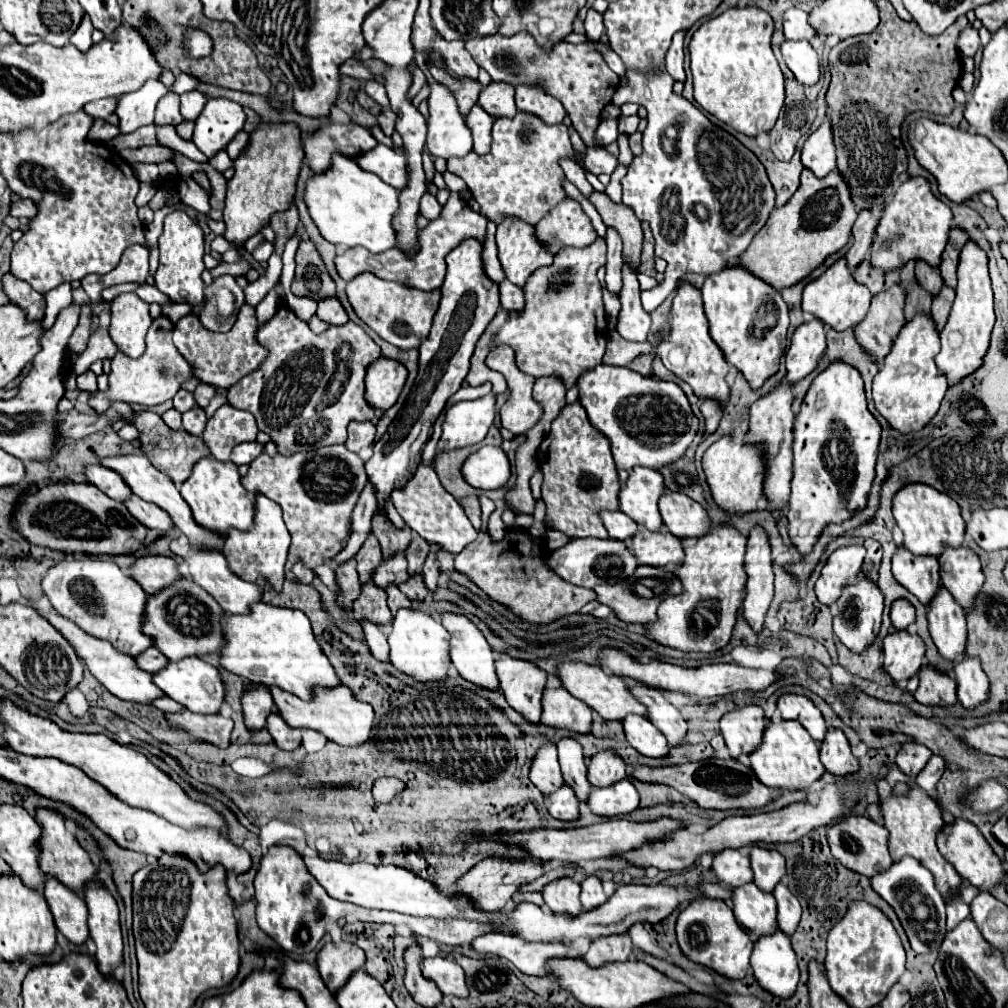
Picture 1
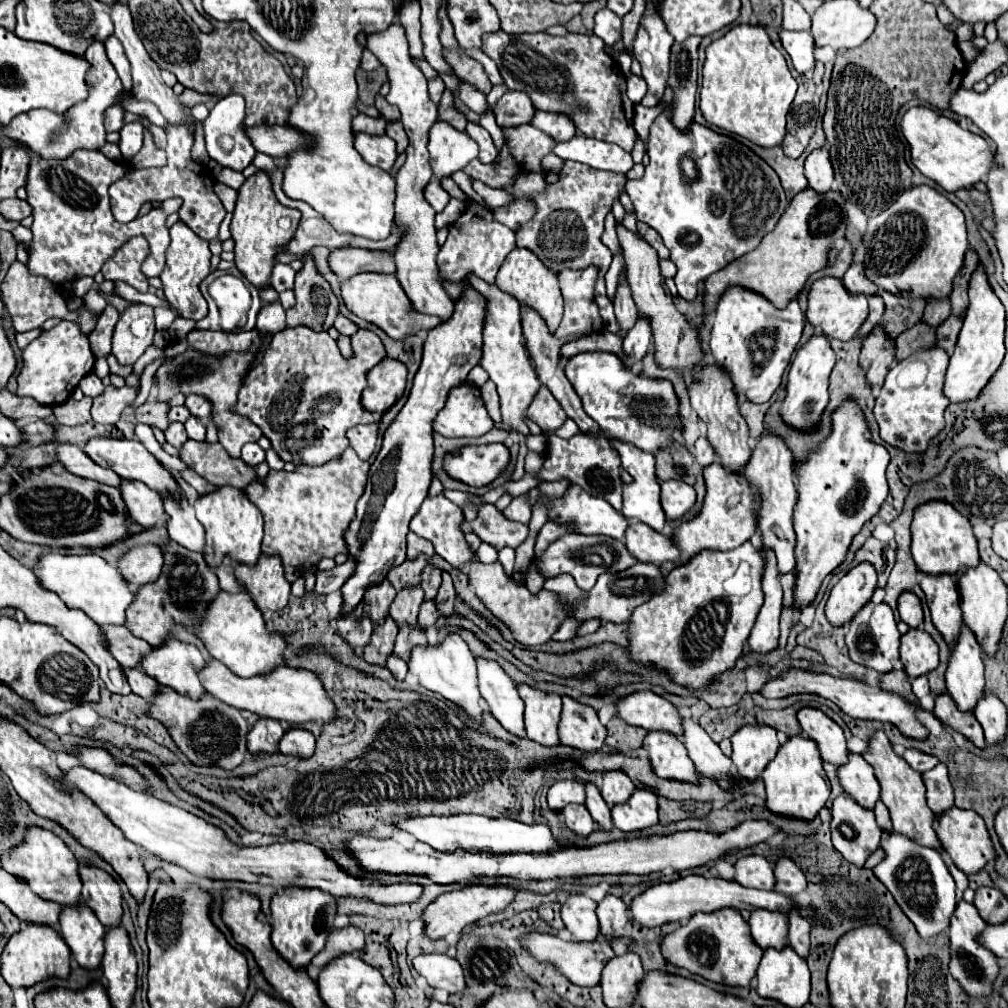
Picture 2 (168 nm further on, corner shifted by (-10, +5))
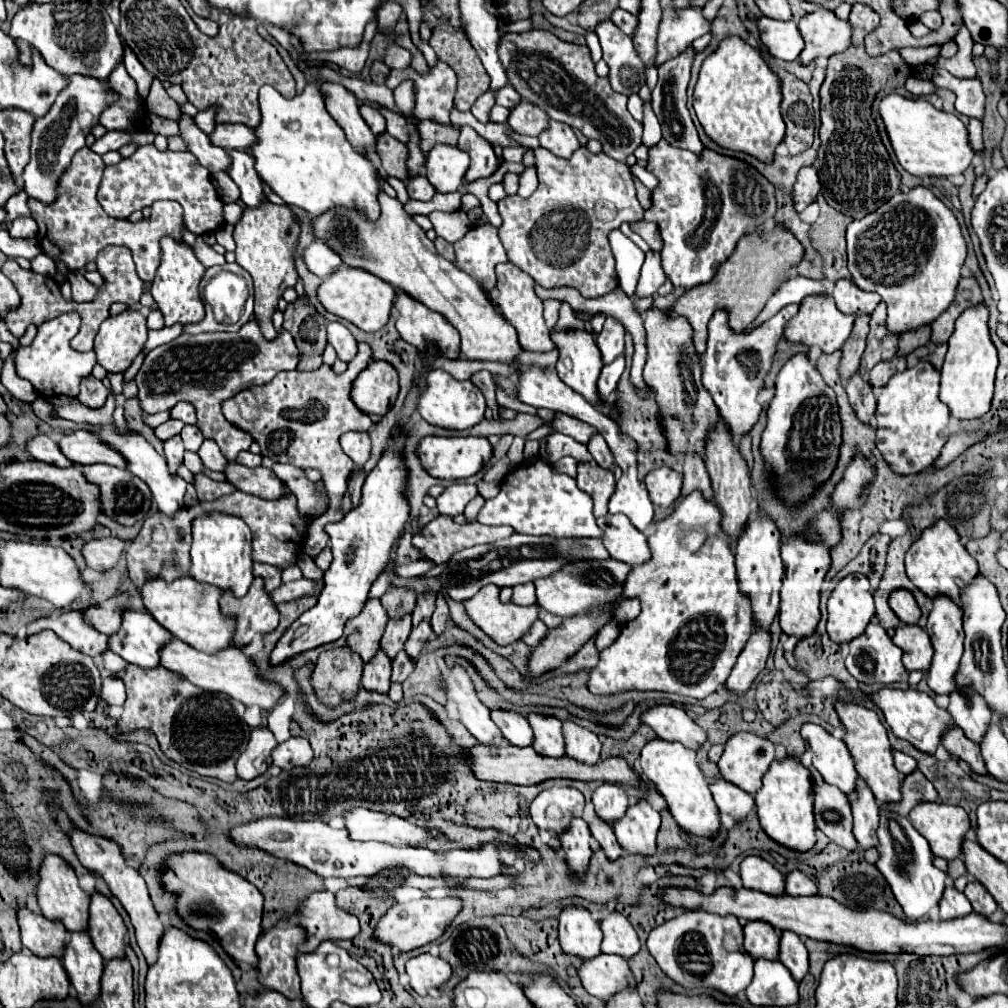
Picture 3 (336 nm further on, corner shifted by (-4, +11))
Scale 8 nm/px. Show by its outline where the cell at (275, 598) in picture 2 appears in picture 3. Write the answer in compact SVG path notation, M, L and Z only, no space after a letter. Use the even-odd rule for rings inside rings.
M255 577L245 597L235 597L233 591L223 591L221 611L237 615L235 645L251 643L255 633L269 633L279 623L279 611L271 595L265 591L263 577Z

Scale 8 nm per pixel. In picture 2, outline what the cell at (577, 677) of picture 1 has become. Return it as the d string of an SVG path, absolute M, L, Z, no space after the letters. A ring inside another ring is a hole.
M651 691L621 699L617 703L617 715L629 725L637 725L647 731L669 731L675 737L683 735L683 719L675 705Z

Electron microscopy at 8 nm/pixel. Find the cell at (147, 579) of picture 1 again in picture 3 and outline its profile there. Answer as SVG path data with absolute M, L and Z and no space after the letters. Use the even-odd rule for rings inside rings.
M93 539L83 547L83 557L85 563L95 569L95 571L111 571L117 561L121 559L121 555L125 553L125 547L129 545L129 541L123 539Z

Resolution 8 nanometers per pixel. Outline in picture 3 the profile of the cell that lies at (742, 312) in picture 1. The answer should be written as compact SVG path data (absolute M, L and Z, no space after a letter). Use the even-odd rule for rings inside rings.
M791 303L751 331L731 329L727 309L717 309L709 321L707 349L703 353L703 387L711 393L719 415L725 419L731 433L737 437L751 431L761 413L757 393L763 389L763 381L773 365L777 343L783 339L783 331L797 311L799 305Z

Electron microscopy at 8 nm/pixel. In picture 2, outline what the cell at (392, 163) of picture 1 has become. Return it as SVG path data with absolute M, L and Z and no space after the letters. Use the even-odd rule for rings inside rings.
M355 131L355 149L367 163L381 167L383 171L391 171L397 159L395 141L391 141L387 135L367 135Z

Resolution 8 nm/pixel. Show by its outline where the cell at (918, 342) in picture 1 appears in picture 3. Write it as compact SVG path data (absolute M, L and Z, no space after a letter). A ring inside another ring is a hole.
M919 361L915 367L891 375L891 379L877 389L877 449L893 471L909 475L929 467L947 443L951 435L951 415L937 393L939 369L929 361Z

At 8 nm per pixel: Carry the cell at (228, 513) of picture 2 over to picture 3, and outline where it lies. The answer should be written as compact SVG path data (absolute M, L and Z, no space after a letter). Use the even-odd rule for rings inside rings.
M211 511L191 521L191 535L191 577L201 583L217 585L219 589L233 589L237 597L243 597L253 581L253 535L249 525L237 515Z

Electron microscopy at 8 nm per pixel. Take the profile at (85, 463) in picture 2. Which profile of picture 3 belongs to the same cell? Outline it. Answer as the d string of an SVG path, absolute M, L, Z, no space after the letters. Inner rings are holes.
M47 435L33 437L27 443L27 451L37 461L45 461L45 463L51 463L51 465L57 465L57 467L77 467L77 469L83 469L83 465L77 465L71 459L67 459L63 455L63 451L57 447L57 443L51 437L47 437Z

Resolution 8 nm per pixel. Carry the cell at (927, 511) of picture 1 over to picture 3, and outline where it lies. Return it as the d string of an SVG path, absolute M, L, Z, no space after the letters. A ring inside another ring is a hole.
M937 519L937 523L921 531L919 539L909 547L905 555L905 567L907 567L907 577L925 595L929 597L949 595L955 603L959 603L959 593L961 593L959 583L971 583L973 575L979 573L977 561L969 555L965 545L961 543L961 537L955 531L955 527L951 527L945 519Z

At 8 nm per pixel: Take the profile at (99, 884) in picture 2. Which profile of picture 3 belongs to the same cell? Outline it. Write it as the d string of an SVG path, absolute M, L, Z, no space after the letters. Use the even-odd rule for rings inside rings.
M91 893L91 907L89 907L89 933L93 939L95 949L101 953L103 959L113 959L117 955L125 955L123 947L125 939L125 923L117 913L115 905L103 893Z

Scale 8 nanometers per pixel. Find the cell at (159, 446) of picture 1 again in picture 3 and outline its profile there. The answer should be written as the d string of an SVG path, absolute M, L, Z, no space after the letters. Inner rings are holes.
M231 461L225 465L225 477L229 483L233 483L235 489L245 491L245 493L253 493L257 497L265 497L265 499L275 499L275 495L279 495L283 491L281 487L281 479L265 467L245 467L237 461Z

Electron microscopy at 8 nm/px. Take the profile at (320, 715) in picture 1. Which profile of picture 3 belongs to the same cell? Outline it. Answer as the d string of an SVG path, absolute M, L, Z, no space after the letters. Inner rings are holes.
M171 639L165 647L165 651L161 651L161 665L167 667L169 671L185 675L193 685L197 685L205 691L227 693L229 697L241 701L243 705L257 705L263 711L273 709L279 703L279 699L285 697L283 687L277 681L267 681L265 677L261 677L255 661L251 657L247 657L243 653L243 649L237 649L237 647L229 647L229 649L221 651L221 655L207 655L179 639Z

